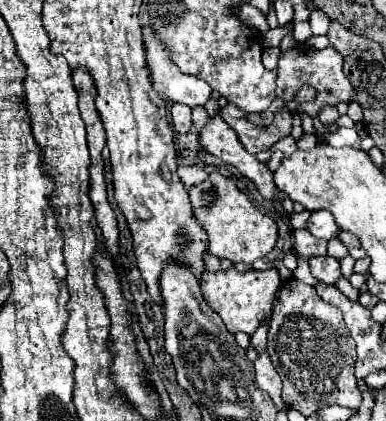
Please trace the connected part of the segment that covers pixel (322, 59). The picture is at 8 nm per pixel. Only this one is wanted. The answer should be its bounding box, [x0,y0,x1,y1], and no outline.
[278,45,354,117]

